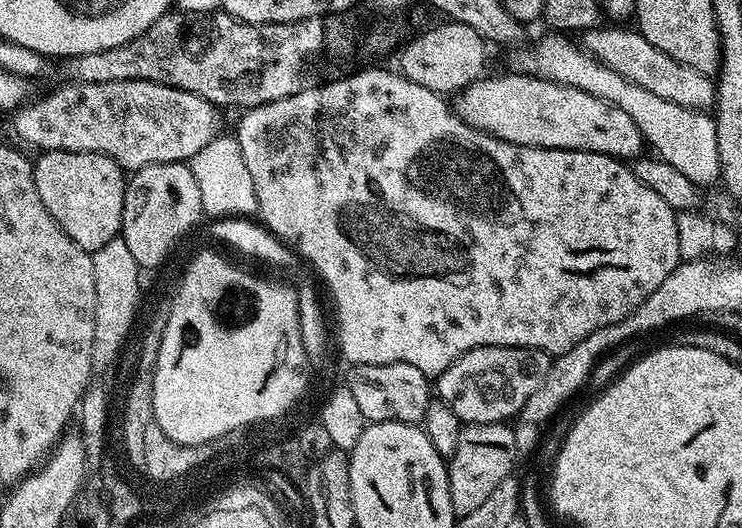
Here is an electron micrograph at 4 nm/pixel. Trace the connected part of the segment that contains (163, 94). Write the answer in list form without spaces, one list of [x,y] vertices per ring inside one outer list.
[[[153,80],[90,82],[89,84],[64,82],[61,88],[56,88],[53,92],[46,93],[45,96],[38,96],[29,99],[27,104],[23,104],[21,108],[17,108],[11,113],[12,132],[21,140],[21,142],[19,141],[21,145],[29,144],[30,147],[36,148],[35,150],[39,150],[40,152],[93,152],[94,154],[102,154],[103,156],[109,156],[112,161],[119,164],[125,170],[135,170],[145,168],[146,166],[154,166],[155,164],[165,164],[166,162],[179,164],[181,162],[191,161],[192,157],[198,154],[198,150],[202,150],[202,146],[206,146],[206,142],[210,142],[214,137],[221,135],[222,132],[222,129],[220,129],[220,115],[222,115],[222,112],[217,105],[211,104],[206,98],[202,98],[193,92],[187,92],[174,86],[159,84]]]

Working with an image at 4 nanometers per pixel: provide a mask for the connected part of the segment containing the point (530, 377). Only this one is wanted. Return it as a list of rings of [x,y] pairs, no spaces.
[[[486,346],[462,354],[441,376],[435,377],[434,392],[439,400],[446,402],[454,414],[458,414],[461,425],[503,424],[519,417],[526,398],[542,386],[546,370],[552,360],[547,352],[533,348],[507,348]]]

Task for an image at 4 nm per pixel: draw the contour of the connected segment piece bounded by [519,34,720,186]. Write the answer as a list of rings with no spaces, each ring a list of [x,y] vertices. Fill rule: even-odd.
[[[548,35],[552,36],[542,37],[536,48],[521,54],[519,67],[525,73],[566,86],[574,86],[578,90],[586,90],[586,94],[594,94],[594,98],[602,98],[626,110],[626,114],[634,118],[638,130],[644,136],[645,145],[649,149],[656,148],[652,149],[655,155],[670,162],[670,166],[676,167],[681,174],[686,174],[690,182],[707,186],[720,180],[716,122],[707,111],[666,102],[666,98],[658,98],[658,94],[650,94],[650,90],[642,90],[642,86],[626,82],[622,74],[614,74],[610,66],[595,60],[579,43],[571,44],[567,35]]]

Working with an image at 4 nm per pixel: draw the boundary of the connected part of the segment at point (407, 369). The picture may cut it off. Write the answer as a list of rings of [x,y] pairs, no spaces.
[[[353,364],[347,369],[346,386],[362,410],[365,421],[373,424],[402,422],[423,425],[426,406],[434,398],[429,377],[409,364]]]

